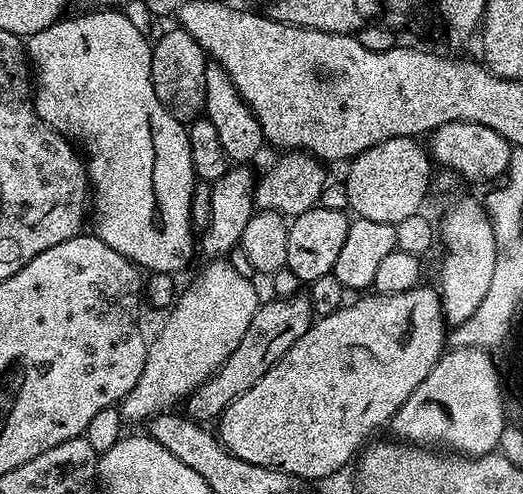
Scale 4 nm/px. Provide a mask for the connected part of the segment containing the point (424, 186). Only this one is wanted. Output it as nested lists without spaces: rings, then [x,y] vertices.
[[[395,136],[352,157],[347,165],[348,177],[343,177],[342,183],[346,186],[348,208],[353,213],[356,211],[359,219],[395,225],[423,209],[424,195],[429,195],[434,168],[429,153],[416,144],[419,143],[411,136]]]

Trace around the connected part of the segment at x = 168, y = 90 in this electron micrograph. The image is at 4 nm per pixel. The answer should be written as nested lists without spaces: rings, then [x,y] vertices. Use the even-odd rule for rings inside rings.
[[[179,26],[164,33],[153,43],[151,78],[159,100],[171,110],[180,123],[186,124],[197,119],[205,106],[205,66],[207,55],[190,37],[188,31]]]

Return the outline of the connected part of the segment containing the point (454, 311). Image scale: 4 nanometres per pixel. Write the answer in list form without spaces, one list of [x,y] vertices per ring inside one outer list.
[[[468,196],[460,200],[438,224],[438,236],[444,240],[444,265],[440,268],[440,306],[449,325],[466,322],[478,310],[490,287],[496,265],[496,239],[488,210],[479,199]]]

